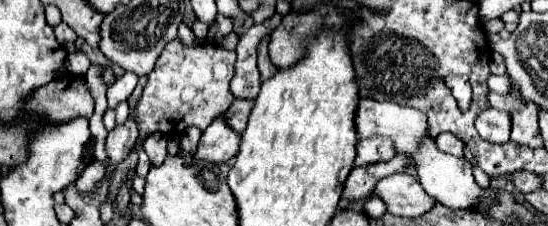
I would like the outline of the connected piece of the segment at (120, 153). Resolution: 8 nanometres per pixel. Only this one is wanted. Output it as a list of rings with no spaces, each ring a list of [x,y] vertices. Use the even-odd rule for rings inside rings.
[[[127,120],[123,126],[115,126],[115,130],[109,132],[109,136],[105,140],[105,148],[107,148],[107,154],[111,158],[107,174],[113,172],[115,164],[119,164],[121,160],[127,158],[129,150],[137,142],[137,136],[139,136],[139,132],[137,132],[137,124],[133,120]]]

